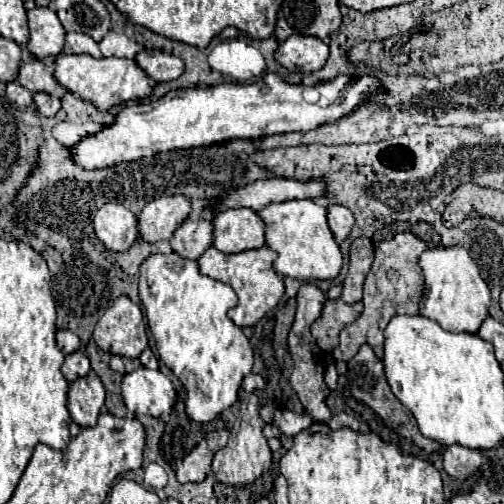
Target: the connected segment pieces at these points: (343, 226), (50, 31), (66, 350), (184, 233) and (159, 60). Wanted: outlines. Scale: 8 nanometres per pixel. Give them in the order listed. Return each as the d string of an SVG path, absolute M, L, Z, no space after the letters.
M335 204L327 206L327 220L337 242L343 242L349 236L355 222L351 210L347 210L345 206L335 206Z
M33 8L27 12L27 18L31 30L31 40L27 44L29 52L37 58L61 54L65 34L57 14L49 8Z
M59 330L57 332L57 346L63 354L71 354L71 352L77 352L81 344L79 344L79 338L71 330Z
M185 220L169 238L171 250L183 258L197 260L211 246L213 224L209 220Z
M143 50L137 54L135 60L149 74L149 78L157 84L175 80L185 72L185 64L181 58L161 52L161 50Z

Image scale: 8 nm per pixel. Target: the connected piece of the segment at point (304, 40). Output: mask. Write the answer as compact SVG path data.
M289 36L275 52L279 64L287 70L315 72L327 62L329 46L315 36Z

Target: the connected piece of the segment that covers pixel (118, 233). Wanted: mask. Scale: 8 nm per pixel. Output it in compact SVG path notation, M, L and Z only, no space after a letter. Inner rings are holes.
M105 204L93 220L97 238L107 250L125 252L139 236L135 216L121 204Z

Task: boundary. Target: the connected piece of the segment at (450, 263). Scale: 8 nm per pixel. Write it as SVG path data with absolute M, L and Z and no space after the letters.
M437 246L427 248L419 256L419 266L425 276L425 296L421 302L421 316L427 316L441 324L449 332L477 332L481 322L489 316L489 286L481 278L477 264L471 260L463 246Z

